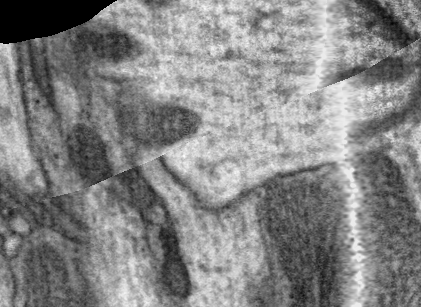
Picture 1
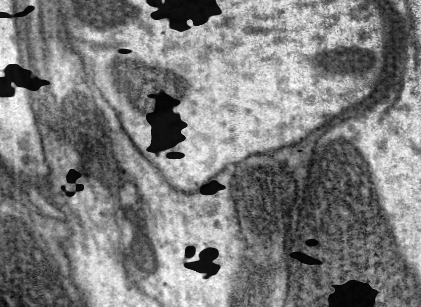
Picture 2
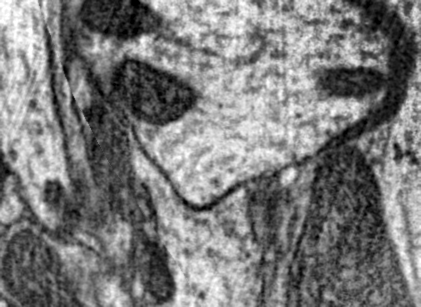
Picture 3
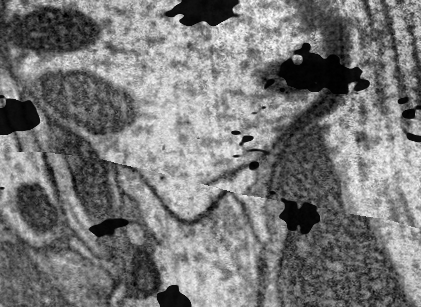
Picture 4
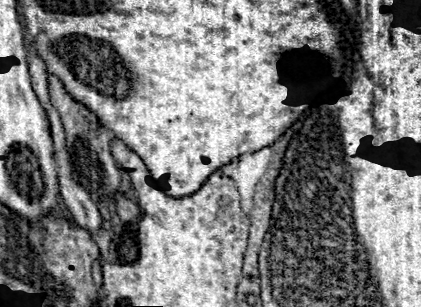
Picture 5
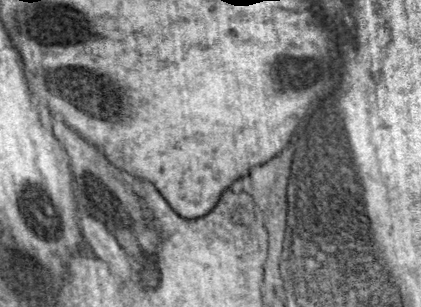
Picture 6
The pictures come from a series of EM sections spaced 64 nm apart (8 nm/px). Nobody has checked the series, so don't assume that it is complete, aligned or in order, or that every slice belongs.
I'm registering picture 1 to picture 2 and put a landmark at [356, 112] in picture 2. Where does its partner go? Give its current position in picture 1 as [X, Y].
[385, 122]

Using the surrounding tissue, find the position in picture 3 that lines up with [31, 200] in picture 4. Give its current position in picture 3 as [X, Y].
[55, 195]

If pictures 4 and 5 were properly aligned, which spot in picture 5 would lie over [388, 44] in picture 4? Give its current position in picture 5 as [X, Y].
[413, 40]

